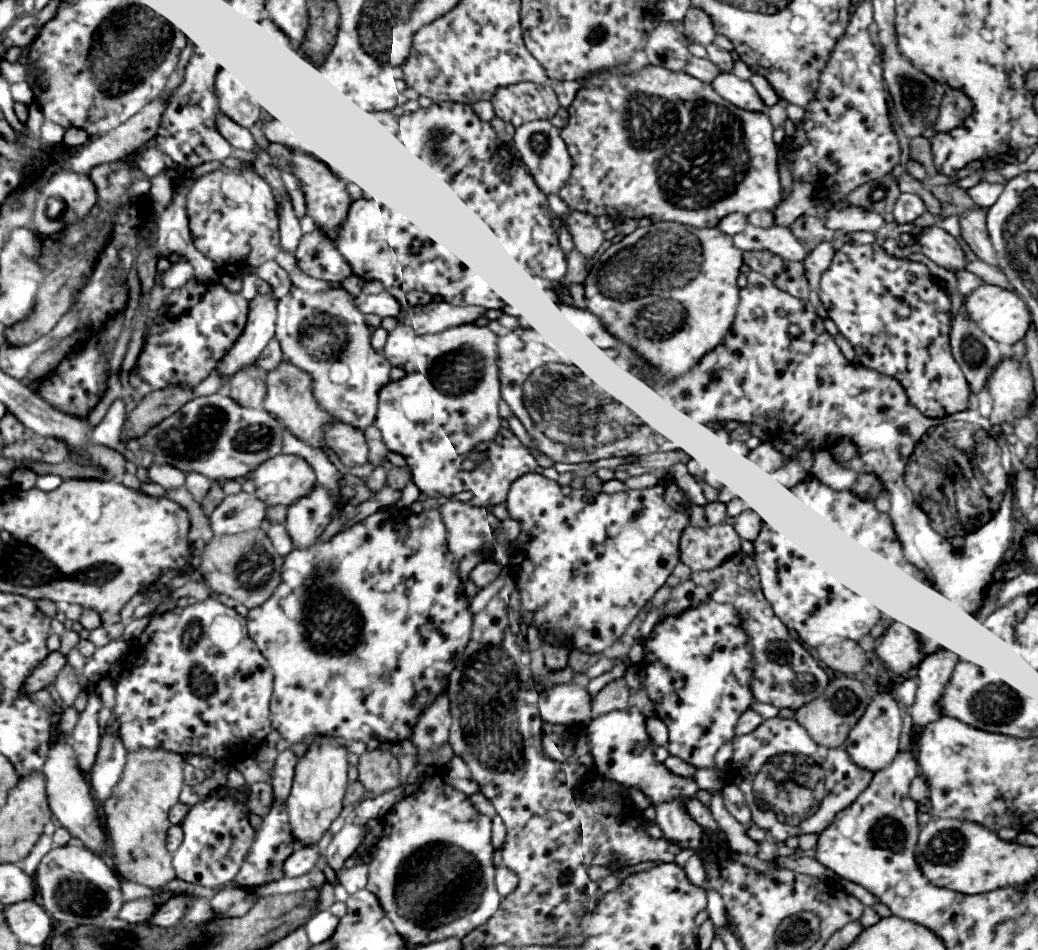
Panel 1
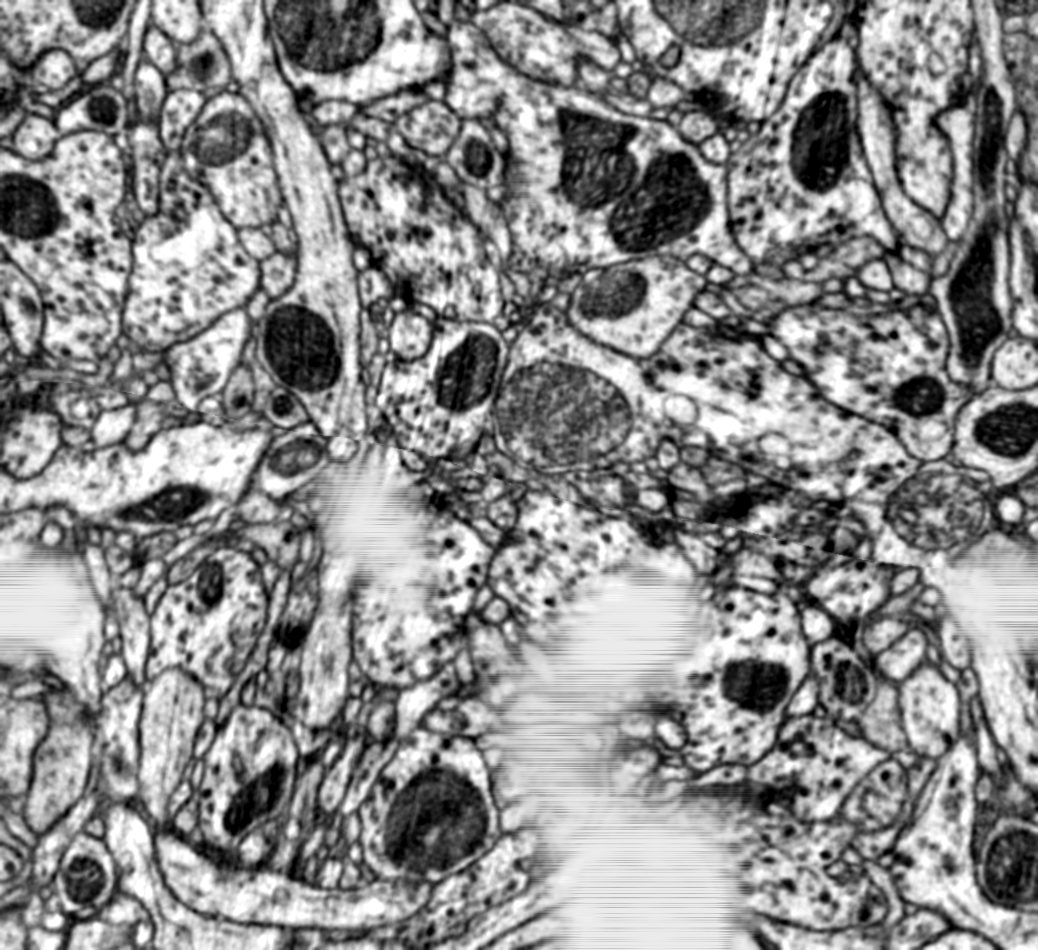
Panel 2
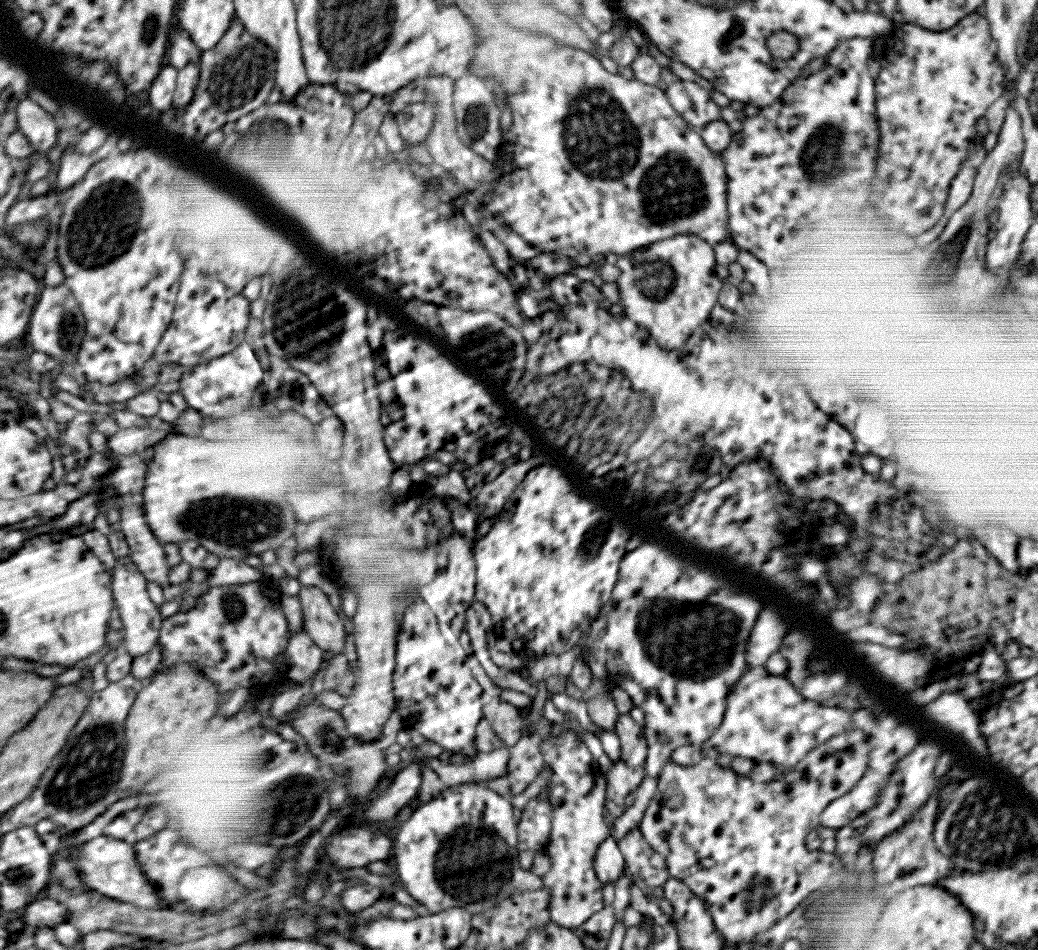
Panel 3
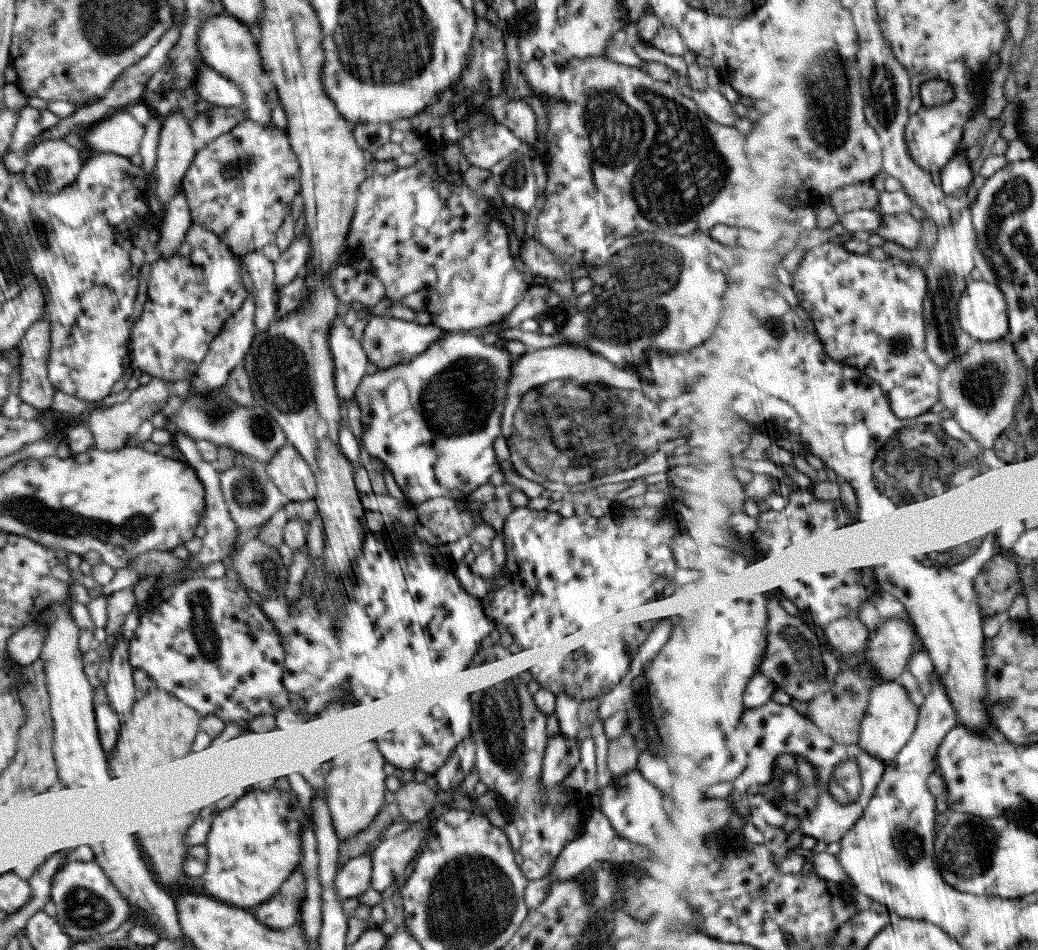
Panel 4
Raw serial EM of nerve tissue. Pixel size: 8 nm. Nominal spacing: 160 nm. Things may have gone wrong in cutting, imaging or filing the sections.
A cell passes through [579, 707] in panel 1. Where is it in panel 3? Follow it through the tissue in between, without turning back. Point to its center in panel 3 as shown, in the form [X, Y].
[526, 760]

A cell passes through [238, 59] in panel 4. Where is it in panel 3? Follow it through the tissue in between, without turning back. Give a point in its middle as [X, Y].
[208, 19]

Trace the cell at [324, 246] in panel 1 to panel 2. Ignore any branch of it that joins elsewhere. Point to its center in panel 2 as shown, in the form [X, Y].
[276, 276]

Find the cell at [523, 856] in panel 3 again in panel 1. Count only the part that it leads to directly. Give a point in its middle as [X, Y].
[550, 808]

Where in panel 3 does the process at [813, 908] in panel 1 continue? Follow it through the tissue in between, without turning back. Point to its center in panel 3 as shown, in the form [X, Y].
[741, 849]

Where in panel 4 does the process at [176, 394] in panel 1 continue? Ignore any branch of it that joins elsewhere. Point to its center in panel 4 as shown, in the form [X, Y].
[111, 427]

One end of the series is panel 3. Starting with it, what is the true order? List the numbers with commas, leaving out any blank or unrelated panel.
3, 2, 4, 1

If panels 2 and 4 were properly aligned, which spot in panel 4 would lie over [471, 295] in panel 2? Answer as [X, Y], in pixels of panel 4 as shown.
[478, 301]

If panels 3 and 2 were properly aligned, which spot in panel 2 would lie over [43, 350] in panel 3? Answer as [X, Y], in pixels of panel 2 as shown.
[6, 313]

